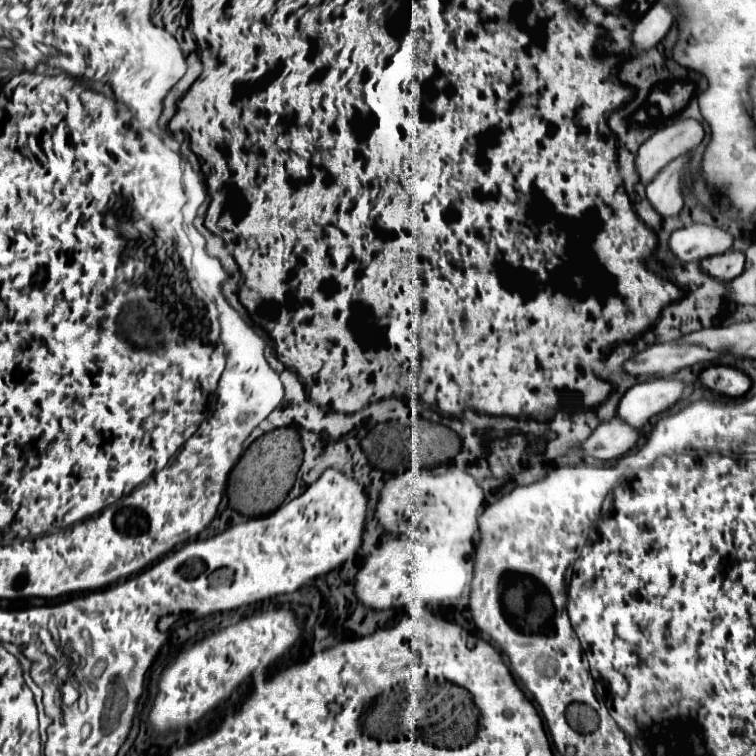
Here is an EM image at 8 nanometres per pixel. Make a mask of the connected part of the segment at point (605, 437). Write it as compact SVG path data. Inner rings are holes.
M614 417L596 427L596 431L582 443L582 451L596 459L614 459L636 447L640 429L632 429L622 419Z

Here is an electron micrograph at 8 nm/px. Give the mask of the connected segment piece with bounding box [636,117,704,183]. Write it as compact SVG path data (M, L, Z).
M674 119L642 143L636 167L642 183L650 183L672 159L692 151L704 139L704 127L696 119Z

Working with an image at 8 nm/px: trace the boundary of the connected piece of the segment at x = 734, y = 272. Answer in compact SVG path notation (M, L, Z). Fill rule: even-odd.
M726 251L722 255L714 255L710 259L702 259L702 269L722 281L732 281L744 271L744 253L742 251Z

